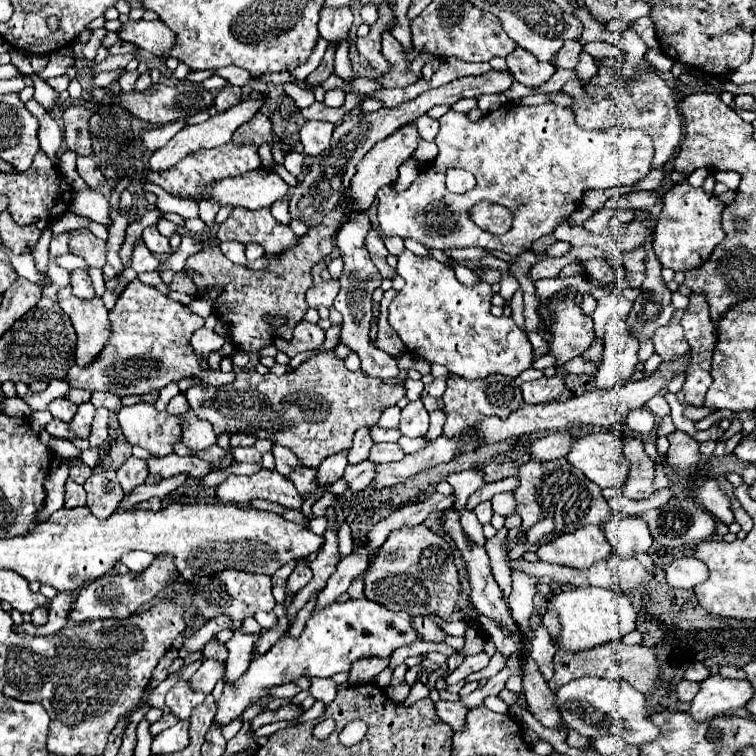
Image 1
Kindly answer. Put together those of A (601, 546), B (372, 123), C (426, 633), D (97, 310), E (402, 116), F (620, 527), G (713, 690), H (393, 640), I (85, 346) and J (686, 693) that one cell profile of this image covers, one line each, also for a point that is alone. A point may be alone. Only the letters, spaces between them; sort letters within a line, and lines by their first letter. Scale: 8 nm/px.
A
B E
C
D I
F
G
H
J

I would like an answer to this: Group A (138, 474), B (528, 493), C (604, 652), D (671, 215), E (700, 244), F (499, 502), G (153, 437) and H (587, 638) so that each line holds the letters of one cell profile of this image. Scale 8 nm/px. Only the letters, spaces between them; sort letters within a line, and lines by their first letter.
A
B
C
D E
F
G
H

